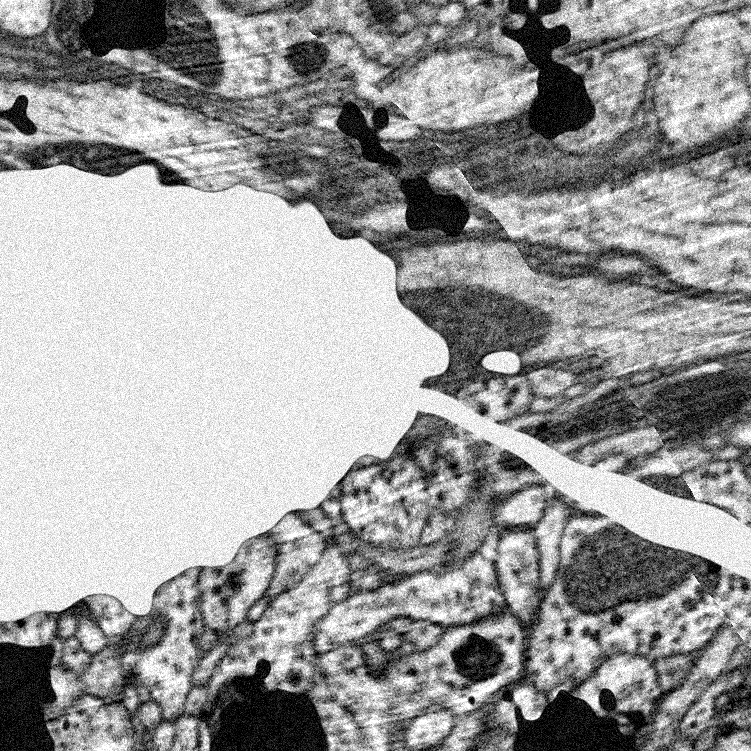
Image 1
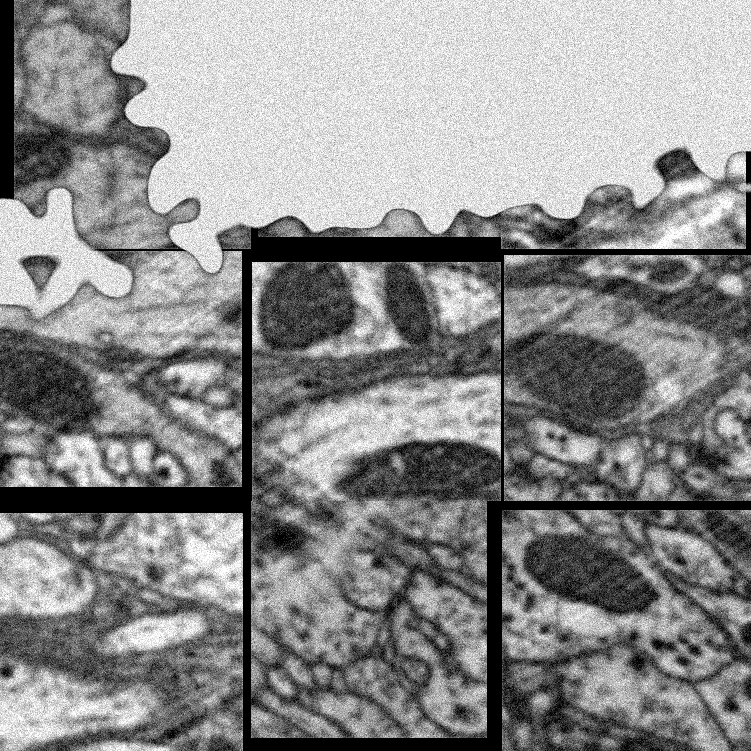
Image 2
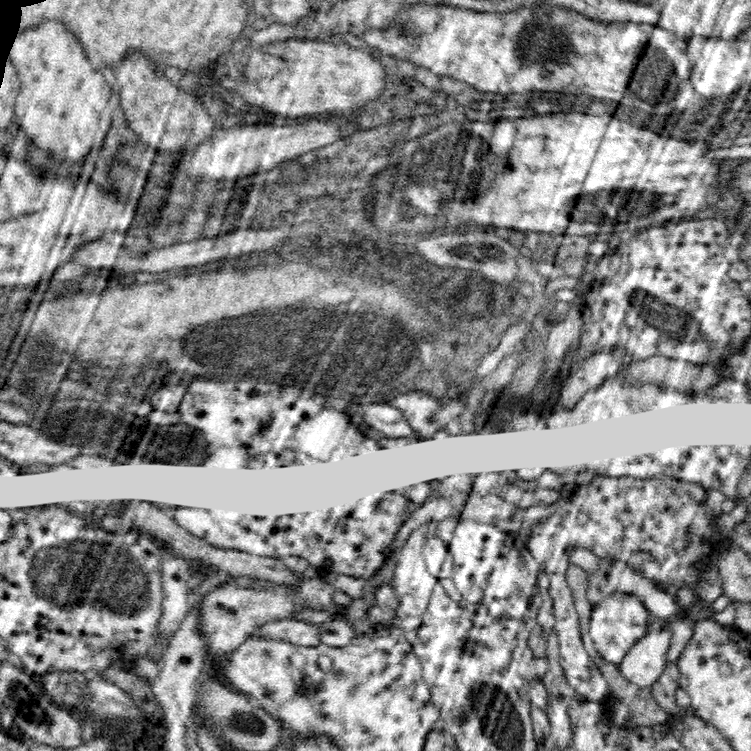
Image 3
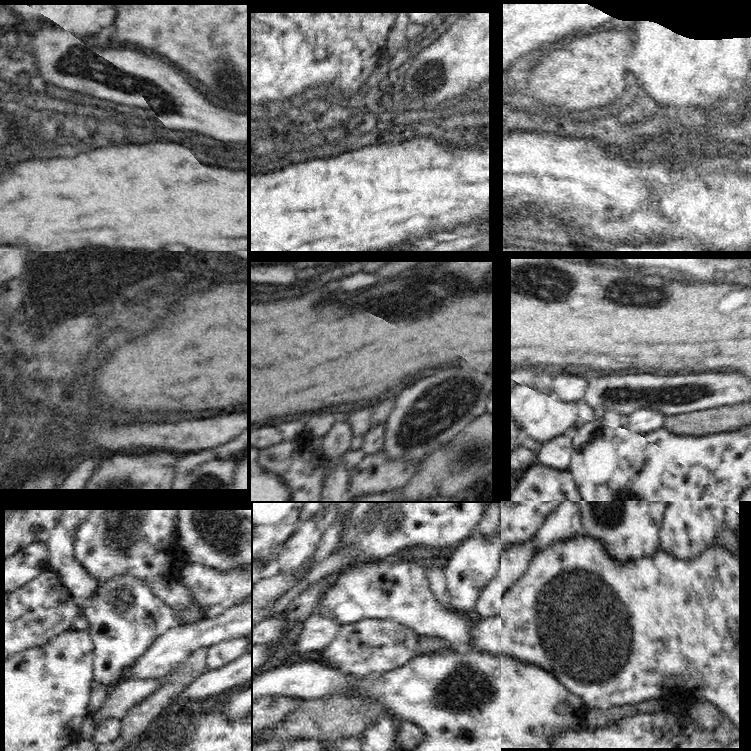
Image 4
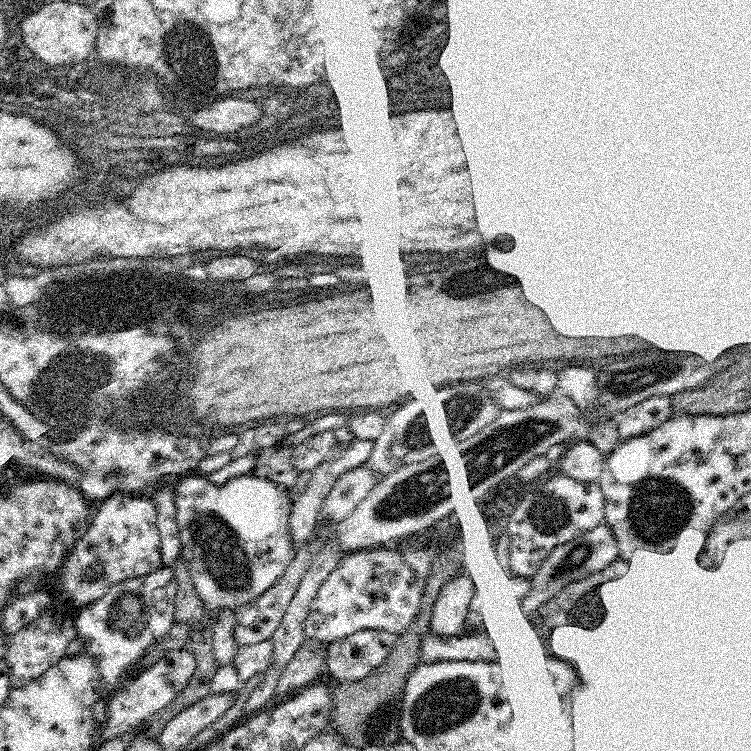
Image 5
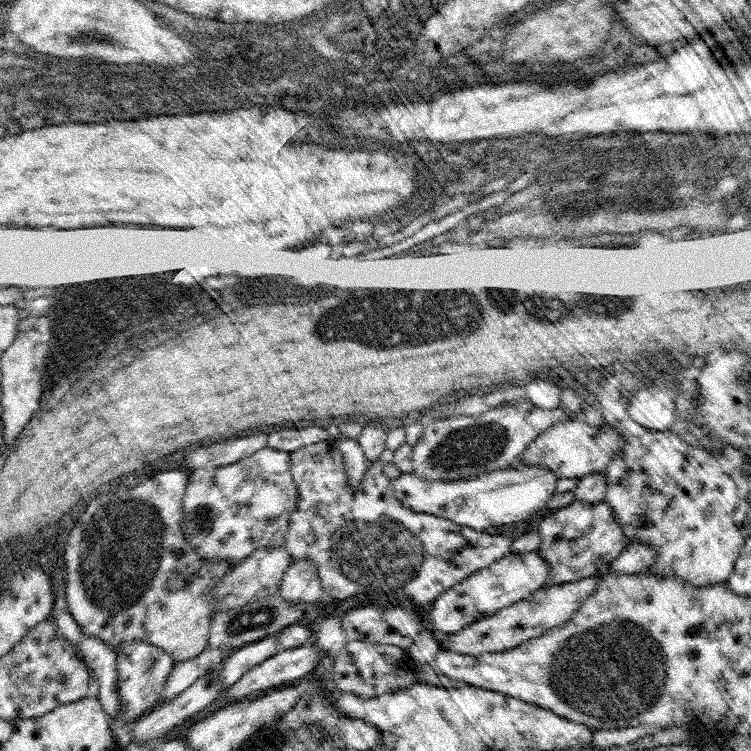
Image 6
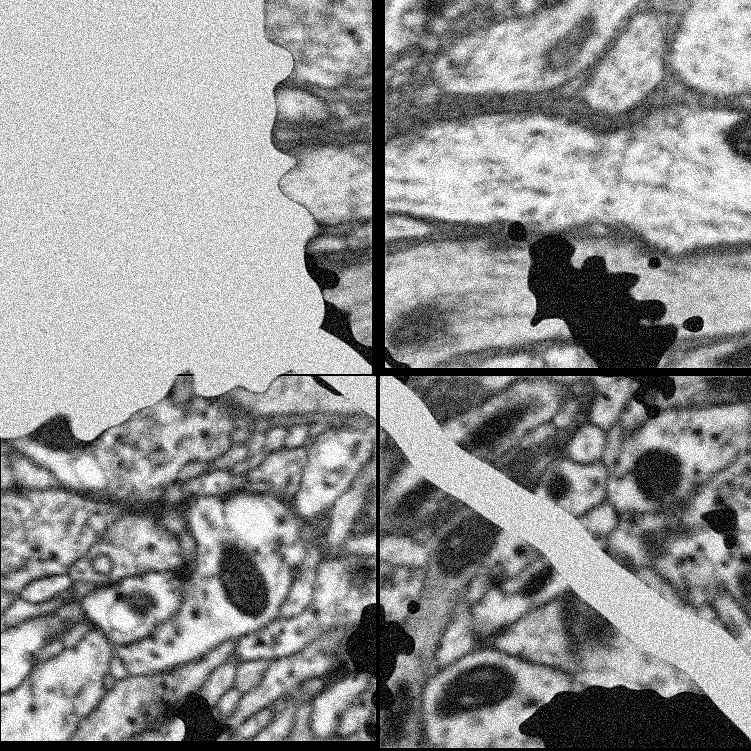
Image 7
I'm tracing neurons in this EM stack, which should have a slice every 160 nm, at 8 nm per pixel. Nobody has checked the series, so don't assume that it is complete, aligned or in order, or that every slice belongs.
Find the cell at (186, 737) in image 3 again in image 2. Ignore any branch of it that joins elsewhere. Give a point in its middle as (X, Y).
(694, 559)

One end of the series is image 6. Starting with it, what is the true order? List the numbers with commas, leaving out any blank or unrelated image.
6, 4, 5, 7, 2, 1, 3

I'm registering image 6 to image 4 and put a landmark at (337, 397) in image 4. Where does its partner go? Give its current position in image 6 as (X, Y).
(355, 416)

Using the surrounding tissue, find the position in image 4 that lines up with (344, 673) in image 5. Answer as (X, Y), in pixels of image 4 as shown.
(349, 657)

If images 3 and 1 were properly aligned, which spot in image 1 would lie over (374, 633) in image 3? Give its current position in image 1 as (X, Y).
(357, 638)

